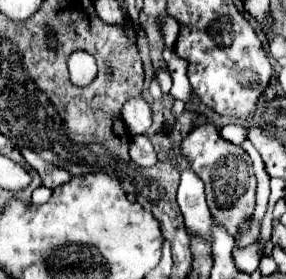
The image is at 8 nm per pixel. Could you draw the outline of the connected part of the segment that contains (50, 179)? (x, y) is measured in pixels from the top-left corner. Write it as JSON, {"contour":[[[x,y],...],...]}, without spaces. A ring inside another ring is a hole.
{"contour":[[[22,147],[20,148],[24,160],[42,176],[42,184],[48,186],[48,188],[56,188],[58,184],[64,184],[66,180],[70,180],[70,174],[54,168],[52,164],[46,164],[46,160],[42,160],[36,152],[30,150],[30,148]]]}

